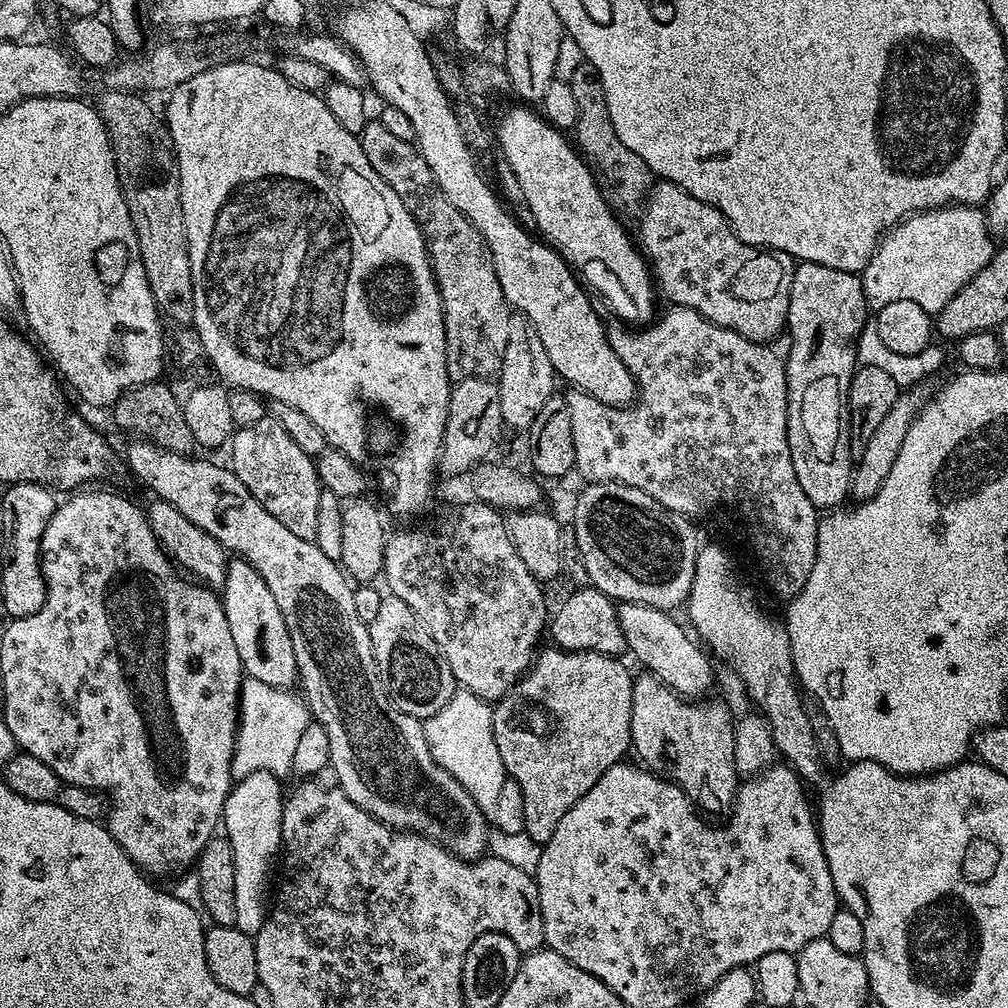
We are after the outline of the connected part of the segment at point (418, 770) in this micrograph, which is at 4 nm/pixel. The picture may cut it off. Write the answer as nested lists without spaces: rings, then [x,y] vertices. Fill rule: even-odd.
[[[336,567],[334,576],[322,576],[318,584],[300,586],[296,578],[294,586],[296,589],[288,588],[288,584],[280,580],[280,596],[276,601],[286,618],[286,626],[294,642],[294,654],[300,671],[298,680],[301,685],[304,683],[302,692],[306,703],[315,723],[321,724],[330,738],[328,763],[338,773],[340,791],[345,792],[352,802],[362,806],[362,810],[391,828],[429,836],[461,860],[480,859],[488,846],[489,817],[480,809],[478,802],[470,798],[467,790],[440,765],[436,753],[426,742],[423,723],[415,716],[398,710],[398,706],[394,706],[384,691],[384,683],[375,671],[368,624],[360,621],[349,577]]]

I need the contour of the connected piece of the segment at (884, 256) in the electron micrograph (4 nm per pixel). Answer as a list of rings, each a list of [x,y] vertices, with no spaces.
[[[949,206],[947,208],[931,208],[928,212],[917,212],[896,225],[895,228],[888,229],[886,235],[876,245],[876,252],[870,258],[870,262],[865,266],[862,273],[864,281],[864,293],[866,294],[866,302],[869,309],[875,310],[882,306],[887,306],[889,302],[902,302],[909,300],[910,302],[918,302],[918,306],[922,306],[922,310],[926,310],[929,314],[935,314],[942,310],[942,306],[946,306],[946,302],[950,302],[950,298],[954,298],[954,294],[958,294],[958,290],[962,290],[962,286],[966,282],[970,282],[970,278],[974,278],[974,274],[978,274],[978,270],[982,270],[982,266],[986,266],[990,262],[994,251],[993,233],[988,230],[988,222],[985,213],[976,206]]]

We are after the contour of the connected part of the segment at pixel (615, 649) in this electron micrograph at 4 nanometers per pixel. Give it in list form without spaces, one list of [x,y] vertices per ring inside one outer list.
[[[591,586],[577,587],[570,592],[572,593],[561,602],[560,609],[551,613],[551,643],[566,652],[597,652],[617,658],[623,657],[628,652],[628,643],[616,613],[617,601]]]

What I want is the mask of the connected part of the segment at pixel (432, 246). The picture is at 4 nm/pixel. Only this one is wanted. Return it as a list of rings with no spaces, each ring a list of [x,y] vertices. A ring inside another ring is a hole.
[[[376,118],[369,119],[359,137],[366,158],[370,158],[370,166],[399,194],[424,235],[442,298],[449,381],[495,377],[510,338],[510,309],[482,234],[446,202],[446,194],[437,186],[419,148],[402,138],[394,138]]]

